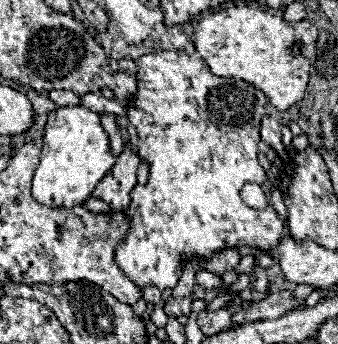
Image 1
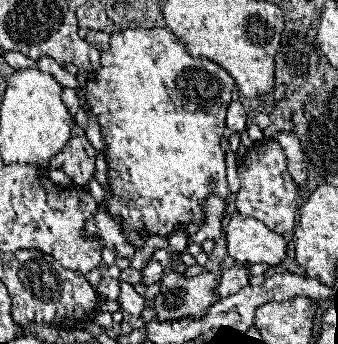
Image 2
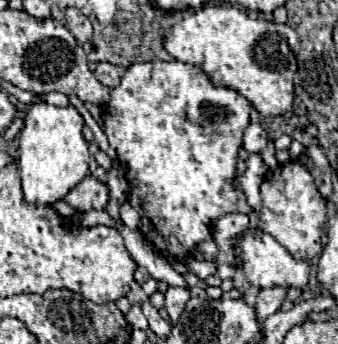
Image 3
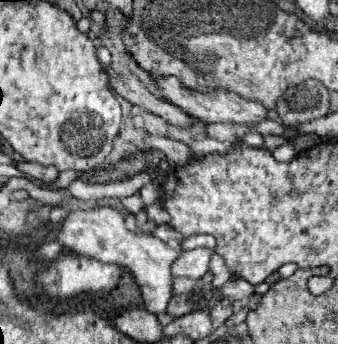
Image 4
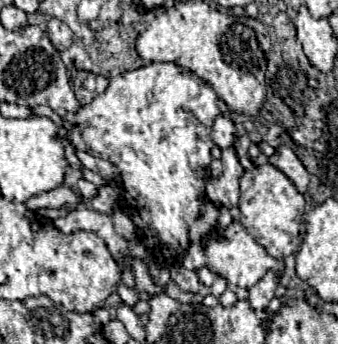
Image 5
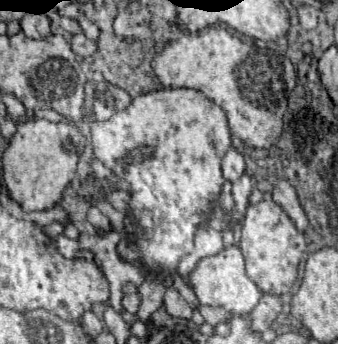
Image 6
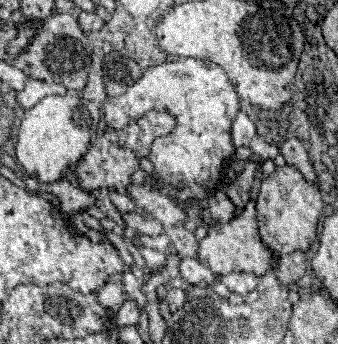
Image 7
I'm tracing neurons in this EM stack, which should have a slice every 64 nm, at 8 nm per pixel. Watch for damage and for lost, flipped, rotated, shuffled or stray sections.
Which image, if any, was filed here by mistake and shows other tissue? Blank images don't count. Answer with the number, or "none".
4

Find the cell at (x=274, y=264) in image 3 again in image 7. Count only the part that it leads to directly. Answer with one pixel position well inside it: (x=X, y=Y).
(x=234, y=246)

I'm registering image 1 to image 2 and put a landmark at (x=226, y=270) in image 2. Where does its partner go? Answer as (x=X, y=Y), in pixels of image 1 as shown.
(x=275, y=290)

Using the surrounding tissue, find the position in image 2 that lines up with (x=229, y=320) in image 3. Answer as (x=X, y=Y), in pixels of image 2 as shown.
(x=203, y=290)

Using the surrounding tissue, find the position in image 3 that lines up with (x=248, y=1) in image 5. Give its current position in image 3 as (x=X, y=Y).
(x=281, y=4)

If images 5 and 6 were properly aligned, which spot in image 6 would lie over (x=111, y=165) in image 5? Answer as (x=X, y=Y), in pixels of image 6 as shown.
(x=118, y=187)

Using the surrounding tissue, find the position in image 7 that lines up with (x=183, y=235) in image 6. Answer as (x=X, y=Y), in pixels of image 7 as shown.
(x=199, y=203)

